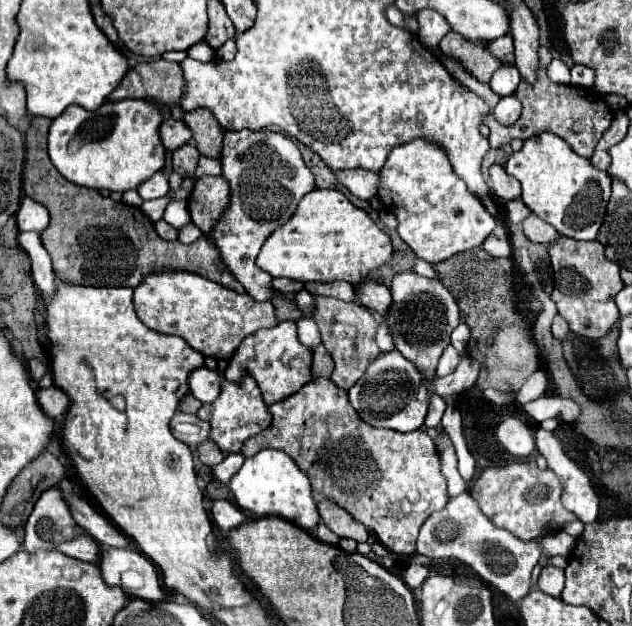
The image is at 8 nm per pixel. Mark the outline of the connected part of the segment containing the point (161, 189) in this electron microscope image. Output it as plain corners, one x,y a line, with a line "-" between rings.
157,172
157,174
153,174
145,184
141,184
137,192
141,194
141,198
143,198
143,200
153,200
153,198
167,196
167,192
169,192
169,190
171,190
171,188
169,188
167,176
165,176
165,174
161,174
161,172

